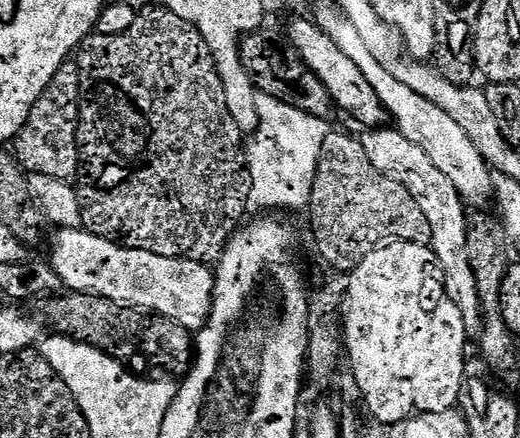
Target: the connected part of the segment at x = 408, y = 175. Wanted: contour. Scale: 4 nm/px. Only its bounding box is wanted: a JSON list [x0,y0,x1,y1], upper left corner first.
[360,128,483,336]

